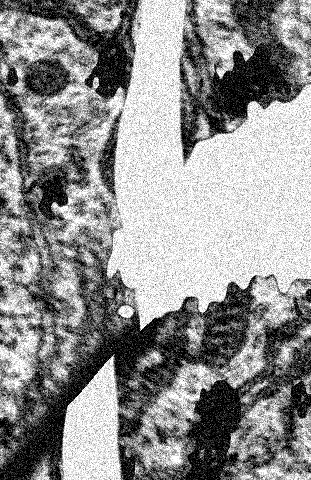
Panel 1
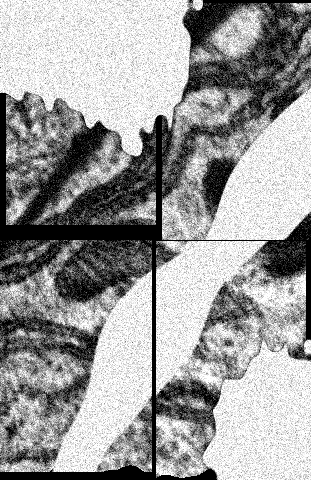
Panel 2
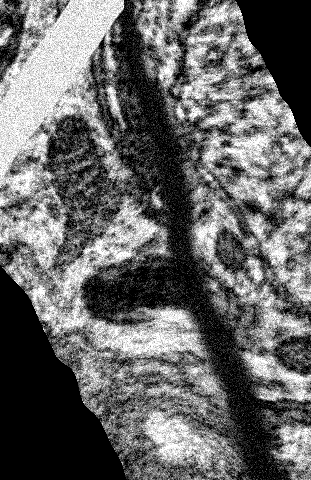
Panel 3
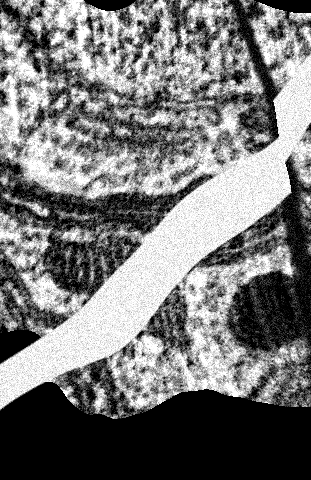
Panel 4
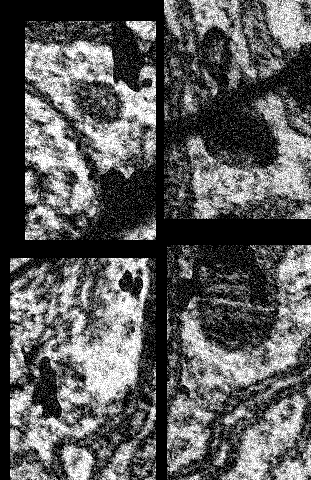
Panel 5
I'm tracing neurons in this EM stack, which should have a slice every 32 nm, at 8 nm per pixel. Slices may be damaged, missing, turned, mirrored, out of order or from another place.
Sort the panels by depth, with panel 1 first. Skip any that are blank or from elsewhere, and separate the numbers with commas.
1, 4, 2, 5, 3

